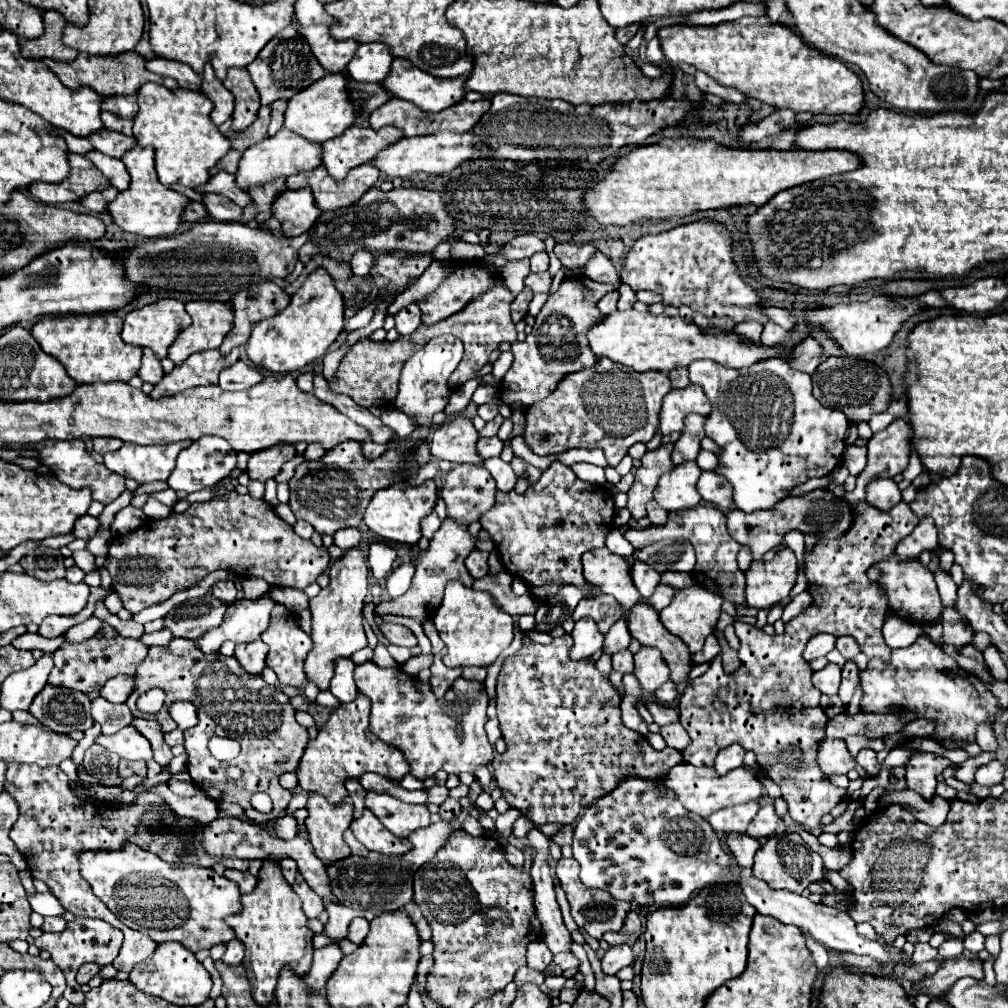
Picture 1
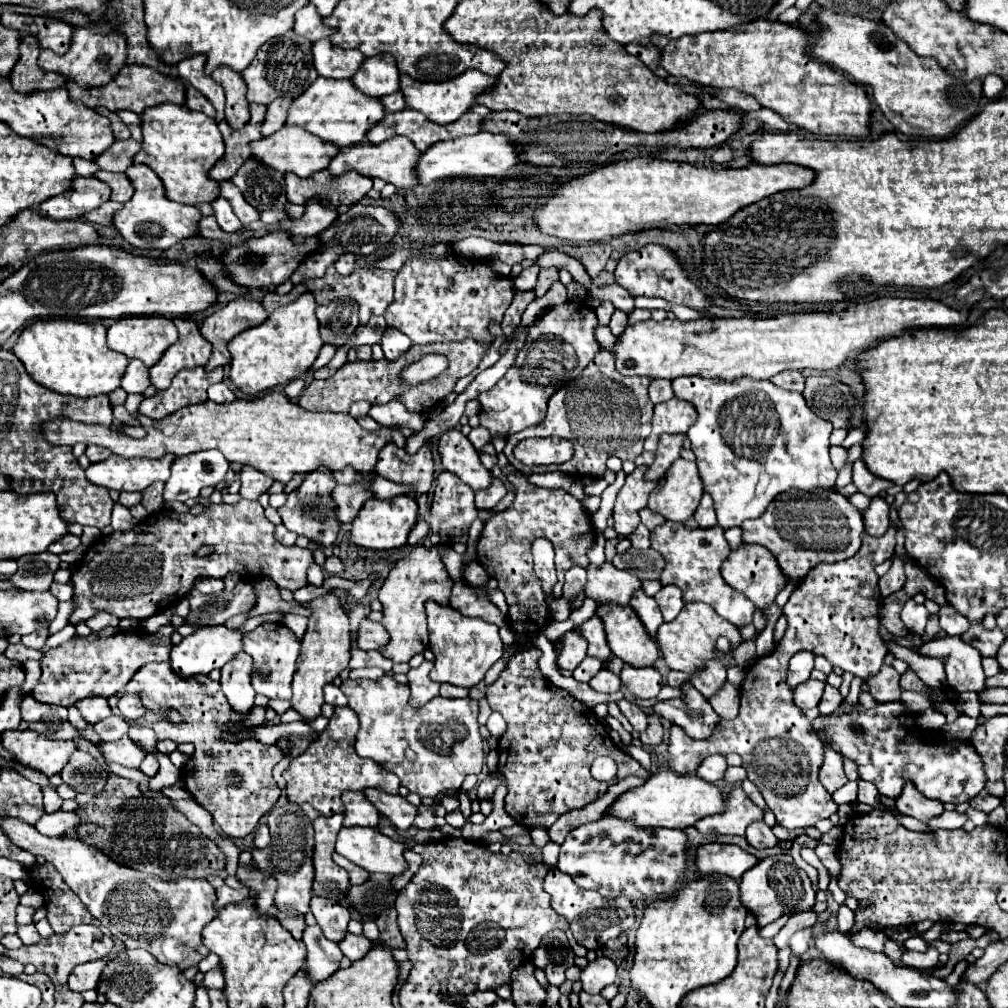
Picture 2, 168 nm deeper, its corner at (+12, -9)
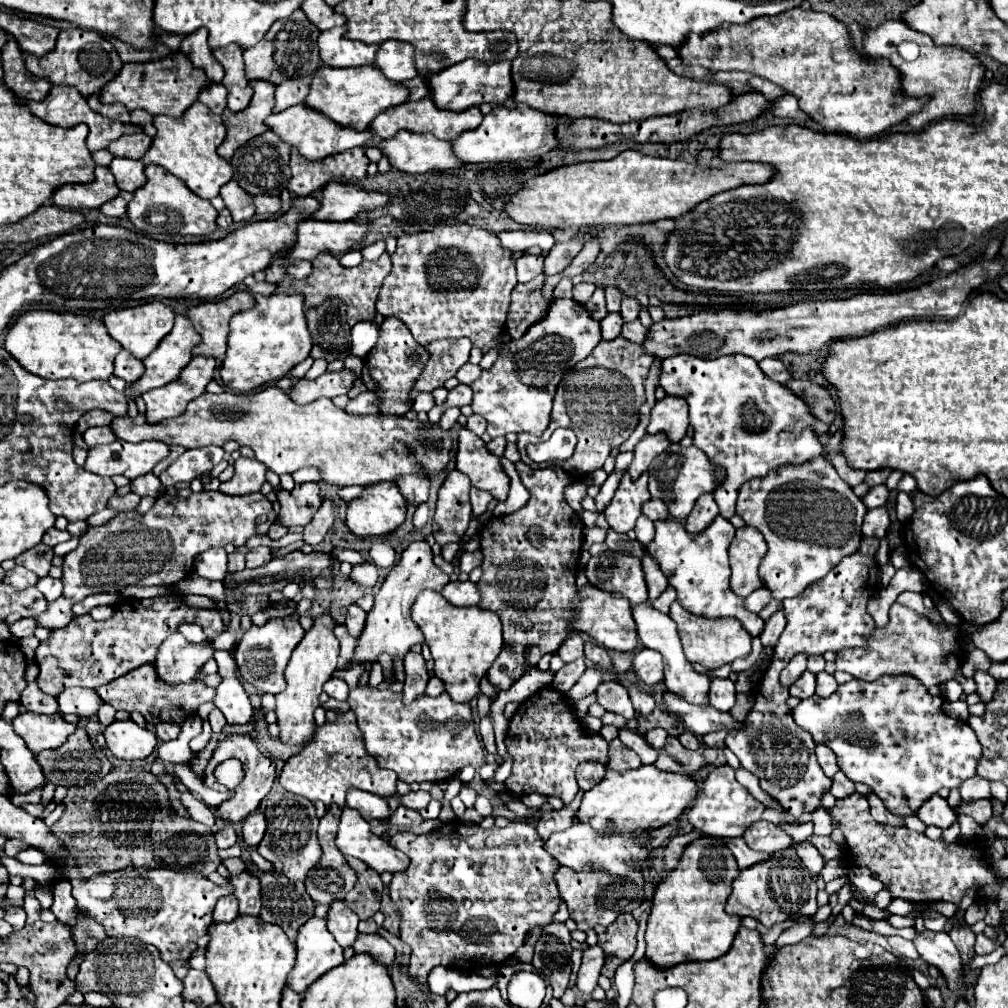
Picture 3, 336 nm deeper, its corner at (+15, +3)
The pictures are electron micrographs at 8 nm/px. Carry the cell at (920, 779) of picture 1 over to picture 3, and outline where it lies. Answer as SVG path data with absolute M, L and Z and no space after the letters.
M939 794L931 796L917 812L917 816L927 824L927 826L937 826L937 828L949 828L951 824L955 824L957 814L955 810L947 804L947 800L943 800Z

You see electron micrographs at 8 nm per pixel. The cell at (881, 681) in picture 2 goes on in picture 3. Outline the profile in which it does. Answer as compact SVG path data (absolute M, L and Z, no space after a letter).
M893 604L889 610L889 626L885 628L873 628L873 640L865 648L849 648L837 652L837 670L843 670L851 674L857 680L877 680L883 674L911 674L919 678L927 688L933 684L945 684L947 680L957 680L965 694L975 692L975 680L965 678L961 674L961 632L959 626L941 628L933 624L927 616L917 616L911 608L905 608L901 604Z

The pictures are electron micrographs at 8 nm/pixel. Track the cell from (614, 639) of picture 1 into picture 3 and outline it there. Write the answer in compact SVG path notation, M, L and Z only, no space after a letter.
M575 660L565 664L553 678L553 688L557 688L557 692L569 692L573 688L573 684L581 678L581 674L585 672L585 662L583 660Z

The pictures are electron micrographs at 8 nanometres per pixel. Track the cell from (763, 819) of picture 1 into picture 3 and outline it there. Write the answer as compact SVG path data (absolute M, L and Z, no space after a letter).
M759 820L757 824L749 826L747 832L743 834L743 840L749 844L751 850L759 850L759 852L767 852L771 856L781 854L785 848L789 848L793 844L791 836L781 830L779 826Z

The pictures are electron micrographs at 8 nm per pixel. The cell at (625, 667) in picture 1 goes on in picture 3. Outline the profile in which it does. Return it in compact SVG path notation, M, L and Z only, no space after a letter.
M587 668L587 672L579 678L579 682L569 690L567 696L569 696L571 700L581 700L581 698L593 694L595 688L597 688L597 684L601 684L601 680L603 680L603 672L601 672L601 670Z

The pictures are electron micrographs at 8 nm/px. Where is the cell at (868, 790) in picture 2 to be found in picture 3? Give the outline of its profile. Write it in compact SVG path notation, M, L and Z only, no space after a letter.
M871 794L867 800L869 800L869 806L871 806L871 816L873 816L877 822L889 824L889 826L905 826L903 820L901 820L899 816L893 816L893 814L885 808L885 804L883 804L875 794Z

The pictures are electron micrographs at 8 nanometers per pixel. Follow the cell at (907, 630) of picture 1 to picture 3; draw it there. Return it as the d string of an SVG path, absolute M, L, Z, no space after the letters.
M975 672L973 680L977 682L977 696L979 696L979 700L981 700L983 704L987 704L987 702L993 698L995 688L997 688L995 678L989 676L987 672Z

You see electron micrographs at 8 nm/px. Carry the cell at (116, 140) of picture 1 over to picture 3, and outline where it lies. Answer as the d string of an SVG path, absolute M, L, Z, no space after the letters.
M139 132L139 134L129 134L113 140L113 144L109 144L109 152L119 158L139 160L149 150L149 144L151 144L151 136L147 136L145 132Z

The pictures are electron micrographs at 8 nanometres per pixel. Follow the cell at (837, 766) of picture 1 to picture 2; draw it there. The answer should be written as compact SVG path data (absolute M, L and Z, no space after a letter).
M830 746L824 748L824 762L820 766L820 782L824 784L828 792L836 792L848 782L842 768L842 756L836 754Z

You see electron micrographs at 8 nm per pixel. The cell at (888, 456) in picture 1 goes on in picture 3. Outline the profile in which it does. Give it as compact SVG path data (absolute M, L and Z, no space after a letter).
M875 470L875 472L867 472L867 478L865 482L873 488L873 486L879 486L879 484L885 484L887 478L889 478L891 470Z

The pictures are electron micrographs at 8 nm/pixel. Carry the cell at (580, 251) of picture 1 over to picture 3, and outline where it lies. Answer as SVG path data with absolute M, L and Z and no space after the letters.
M562 279L555 287L553 291L553 297L555 299L558 299L558 298L572 299L573 286L574 285L571 280L569 281L566 279Z

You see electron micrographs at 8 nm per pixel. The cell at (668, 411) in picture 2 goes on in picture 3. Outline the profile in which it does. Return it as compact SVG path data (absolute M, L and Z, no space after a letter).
M665 396L651 410L651 422L647 426L649 434L665 432L669 442L679 442L689 426L687 400L679 396Z

